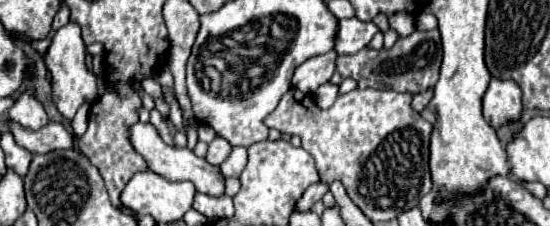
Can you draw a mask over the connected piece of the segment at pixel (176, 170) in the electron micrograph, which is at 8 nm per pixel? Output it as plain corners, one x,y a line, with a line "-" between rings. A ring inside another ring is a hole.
138,121
138,123
130,125
128,133
130,133
132,147
146,161
146,165
148,165
150,171
162,175
168,181
190,181
190,183
194,183
196,191
212,195
212,197
222,197
224,195
224,175
220,173
220,167
210,165
206,159
196,157
190,149
176,149
176,147
166,145
152,123

